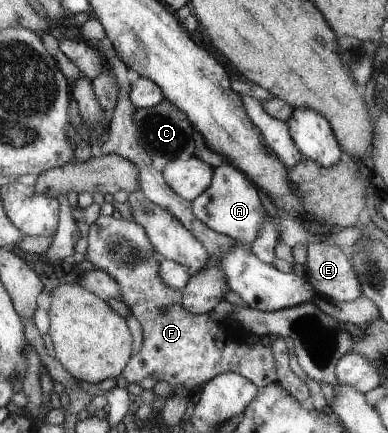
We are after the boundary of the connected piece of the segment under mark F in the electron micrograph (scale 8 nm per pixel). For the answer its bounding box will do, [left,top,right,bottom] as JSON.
[79,215,276,392]

